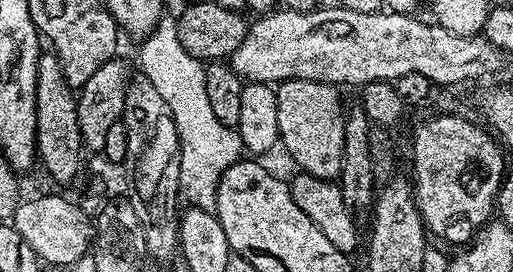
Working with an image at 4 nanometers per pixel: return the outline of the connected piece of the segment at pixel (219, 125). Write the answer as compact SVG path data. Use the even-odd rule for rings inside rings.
M172 18L161 19L160 23L150 36L143 37L140 48L140 68L143 79L148 80L166 98L180 135L180 191L183 199L188 199L189 205L197 208L211 209L216 203L216 187L220 176L241 159L242 145L240 134L236 128L227 128L218 118L214 118L214 110L210 110L210 102L206 99L206 78L204 77L205 65L196 60L178 42L176 37L176 21Z

